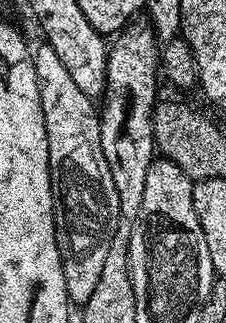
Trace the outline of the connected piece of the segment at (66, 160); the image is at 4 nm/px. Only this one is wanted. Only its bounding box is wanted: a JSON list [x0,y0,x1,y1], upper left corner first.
[32,42,118,306]

